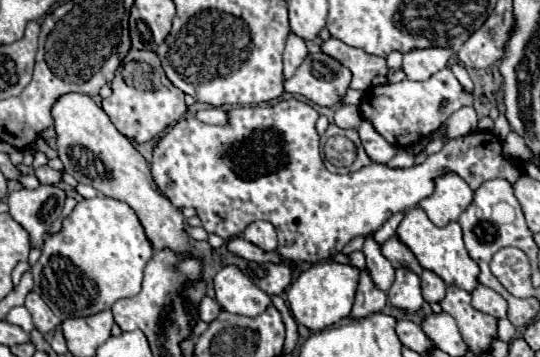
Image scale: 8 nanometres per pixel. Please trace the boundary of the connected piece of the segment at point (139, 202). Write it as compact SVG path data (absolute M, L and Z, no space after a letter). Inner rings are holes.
M69 92L57 98L51 108L51 116L57 132L57 152L75 180L91 184L109 198L127 202L139 216L147 238L153 248L171 248L175 252L189 252L189 238L183 232L185 222L177 208L163 196L163 192L153 184L149 164L135 150L135 146L113 126L109 116L95 100L81 92Z

